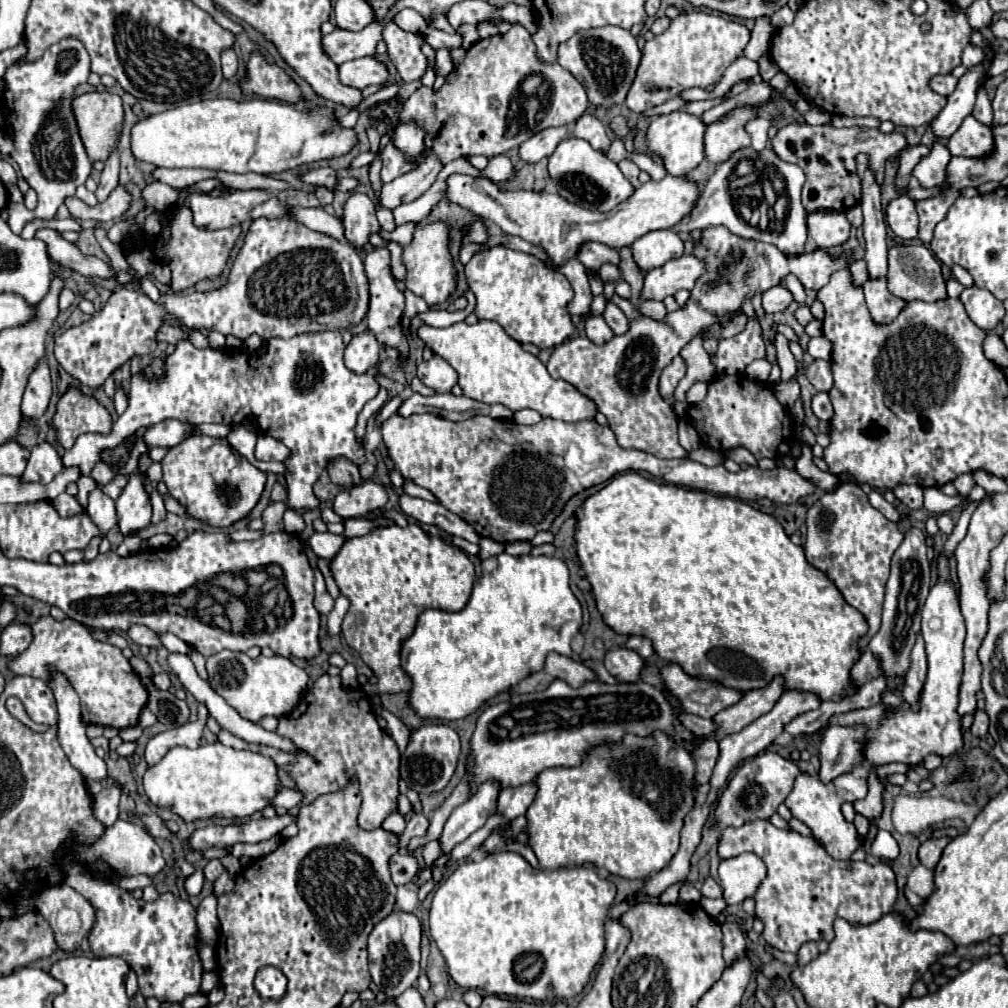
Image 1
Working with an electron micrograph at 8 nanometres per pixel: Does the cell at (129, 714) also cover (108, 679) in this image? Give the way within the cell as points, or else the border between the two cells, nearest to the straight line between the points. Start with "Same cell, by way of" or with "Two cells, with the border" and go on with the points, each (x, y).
Same cell, by way of (116, 697)

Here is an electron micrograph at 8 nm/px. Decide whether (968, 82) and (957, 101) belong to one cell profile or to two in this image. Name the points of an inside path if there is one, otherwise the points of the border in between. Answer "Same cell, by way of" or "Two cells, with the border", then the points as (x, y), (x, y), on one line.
Same cell, by way of (967, 94)

